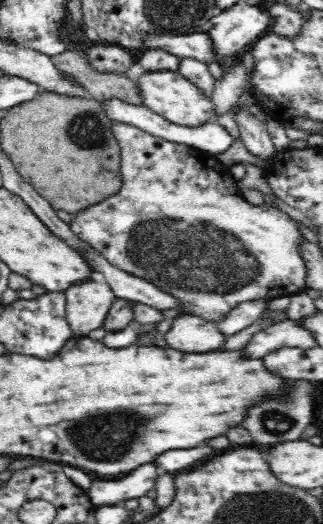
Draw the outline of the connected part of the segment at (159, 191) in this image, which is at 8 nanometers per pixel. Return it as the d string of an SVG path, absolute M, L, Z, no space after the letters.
M109 121L112 135L118 142L121 158L120 158L120 178L122 178L122 185L114 195L106 197L104 201L90 205L88 209L76 213L70 219L70 227L72 231L98 249L98 251L114 266L127 271L133 276L140 277L149 281L150 283L160 287L160 289L172 293L174 298L182 300L184 308L188 313L206 318L208 321L218 321L220 317L226 316L240 303L248 300L267 299L273 300L277 297L289 297L294 294L304 292L307 285L305 284L305 265L301 258L301 253L297 243L303 238L298 233L293 220L288 214L268 206L254 206L242 197L240 194L237 181L232 177L229 168L222 165L213 154L193 148L192 146L182 145L166 141L161 137L156 137L146 133L146 131L129 125L128 123L121 123L120 121Z

